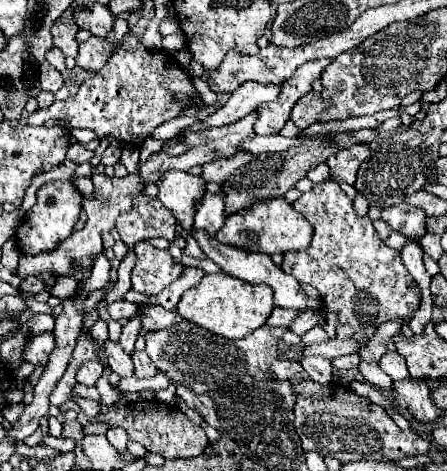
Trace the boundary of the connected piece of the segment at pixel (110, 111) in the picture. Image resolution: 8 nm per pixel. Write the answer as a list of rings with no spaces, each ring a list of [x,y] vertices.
[[[128,32],[126,38],[122,40],[122,44],[114,50],[110,60],[106,62],[106,66],[98,74],[94,74],[94,78],[80,84],[80,88],[74,96],[70,96],[66,100],[54,100],[54,104],[50,108],[46,108],[46,110],[38,108],[36,112],[32,112],[28,116],[28,124],[42,126],[42,122],[46,122],[48,118],[54,118],[54,120],[66,118],[72,124],[72,128],[88,128],[98,138],[112,136],[130,146],[140,146],[152,134],[154,128],[158,128],[166,120],[172,120],[186,112],[186,110],[182,110],[182,106],[178,106],[178,102],[174,102],[174,94],[182,91],[185,91],[186,94],[194,94],[196,89],[188,73],[176,64],[174,56],[168,52],[160,52],[160,50],[148,50],[132,32]]]

